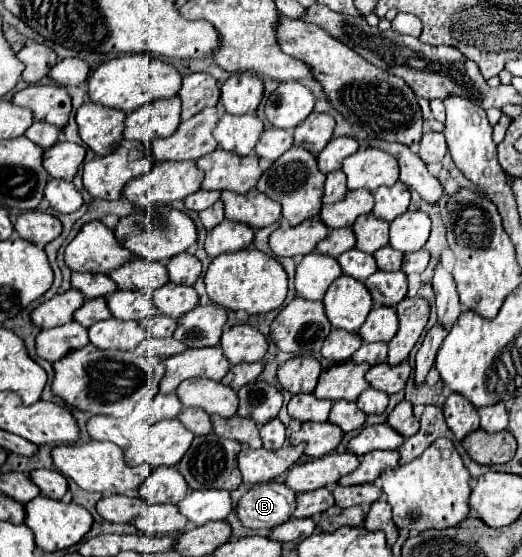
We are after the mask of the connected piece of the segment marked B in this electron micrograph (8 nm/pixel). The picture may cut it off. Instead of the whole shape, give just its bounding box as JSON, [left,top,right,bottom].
[234,483,296,529]

